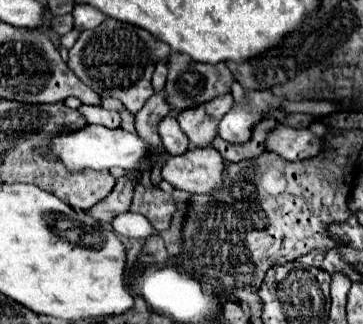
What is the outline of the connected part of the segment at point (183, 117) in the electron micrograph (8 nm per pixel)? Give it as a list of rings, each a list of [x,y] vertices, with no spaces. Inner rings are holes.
[[[226,93],[208,103],[178,111],[176,119],[178,119],[182,131],[188,135],[192,145],[206,147],[216,137],[218,121],[232,109],[232,105],[234,105],[234,99],[230,93]]]

